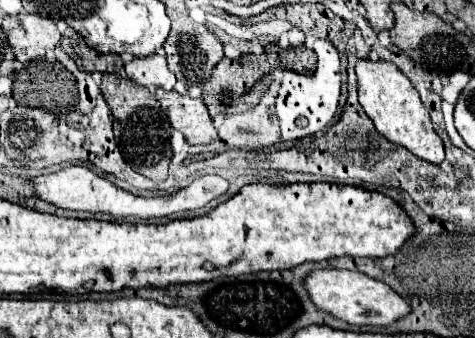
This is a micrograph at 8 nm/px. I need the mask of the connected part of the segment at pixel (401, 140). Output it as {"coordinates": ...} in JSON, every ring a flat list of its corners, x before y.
{"coordinates":[[358,60,356,76,358,76,358,100,364,108,364,112,374,122,376,130,386,140,410,150,414,156,418,156,430,164,440,164,444,160,442,138,434,132,430,114,424,108,412,82,394,64,384,62,384,60,378,60,378,62]]}

